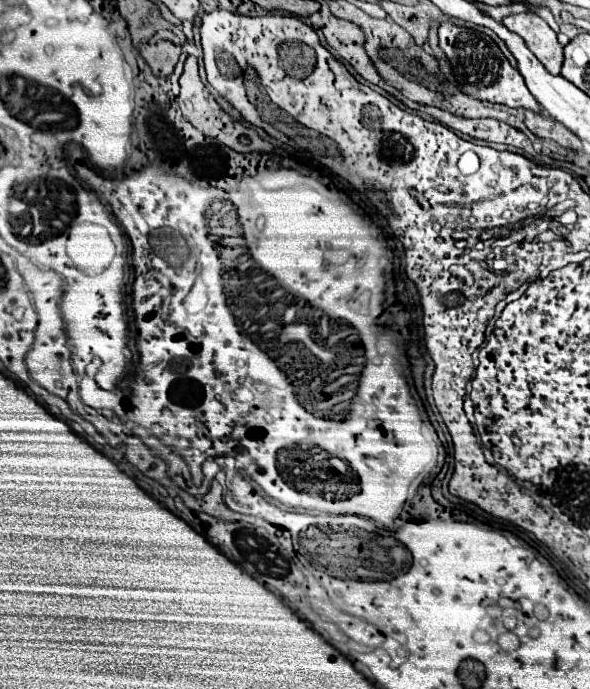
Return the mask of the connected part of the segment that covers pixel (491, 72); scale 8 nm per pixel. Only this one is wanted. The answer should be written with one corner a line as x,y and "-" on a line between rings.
445,22
439,26
439,48
449,60
449,66
453,70
453,76
457,80
457,88
483,102
495,102
505,104
509,108
525,108
541,114
539,102
529,94
529,88
525,86
525,80
521,78
521,72
509,64
505,54
499,50
499,46
485,34
467,30
461,26
455,26
451,22

